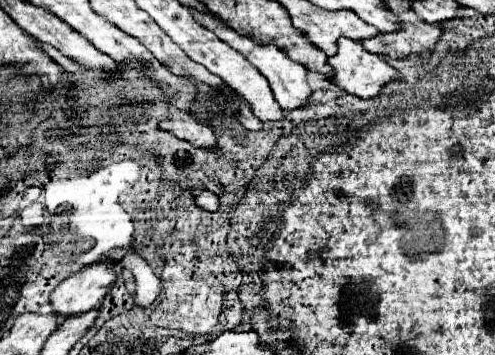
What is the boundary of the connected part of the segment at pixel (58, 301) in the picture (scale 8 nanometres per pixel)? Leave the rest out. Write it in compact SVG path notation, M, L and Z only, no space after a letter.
M104 259L100 263L94 263L90 267L84 267L82 271L70 275L68 279L64 279L50 295L50 305L54 309L56 315L60 315L62 319L68 319L72 315L80 315L84 311L90 311L90 309L98 309L102 299L106 297L106 293L114 287L114 281L116 281L118 273L112 269L112 261L110 259Z

